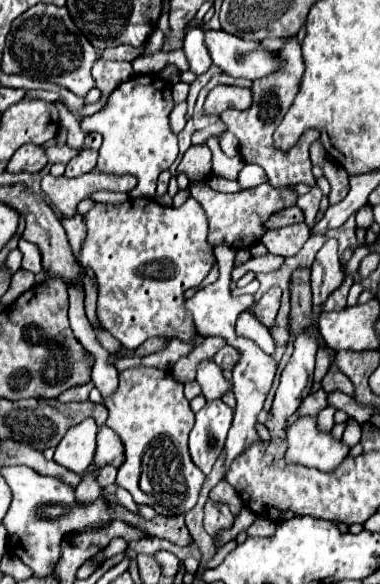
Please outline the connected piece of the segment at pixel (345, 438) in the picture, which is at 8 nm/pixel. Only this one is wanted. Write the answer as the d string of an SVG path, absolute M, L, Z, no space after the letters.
M349 417L346 421L346 428L343 433L341 441L352 448L357 443L360 442L362 436L362 429L361 425L353 419L352 417Z

